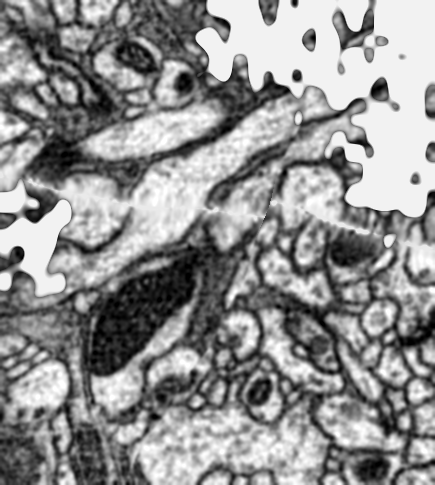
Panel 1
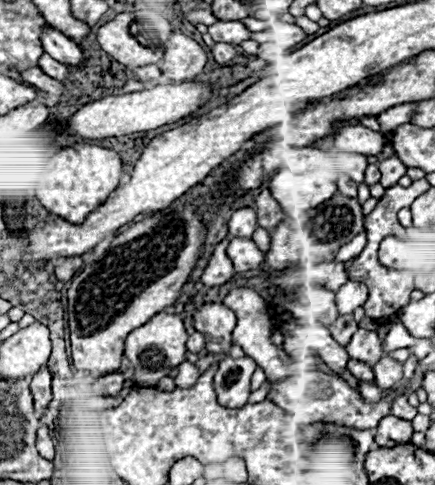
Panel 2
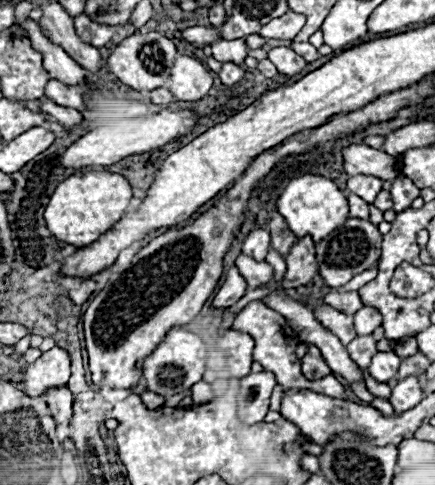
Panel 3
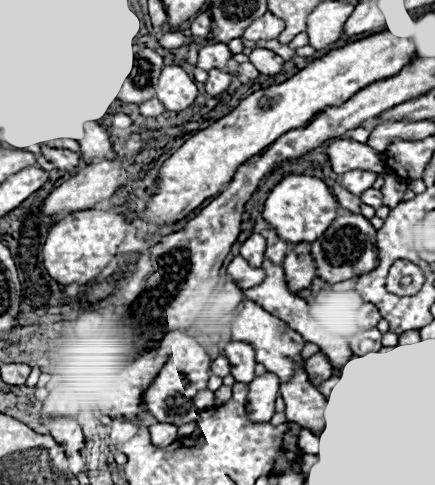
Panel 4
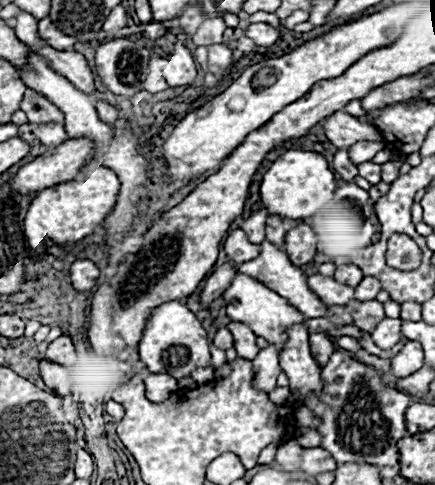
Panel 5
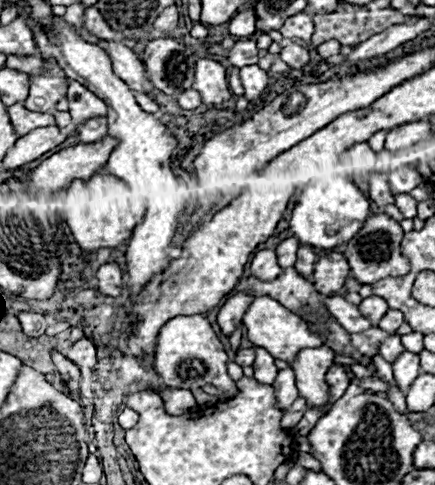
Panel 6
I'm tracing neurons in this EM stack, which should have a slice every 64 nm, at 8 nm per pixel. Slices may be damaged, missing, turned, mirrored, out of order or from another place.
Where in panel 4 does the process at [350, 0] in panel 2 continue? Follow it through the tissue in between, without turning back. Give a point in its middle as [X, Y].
[325, 24]

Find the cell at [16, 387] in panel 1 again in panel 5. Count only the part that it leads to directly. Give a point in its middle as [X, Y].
[63, 352]

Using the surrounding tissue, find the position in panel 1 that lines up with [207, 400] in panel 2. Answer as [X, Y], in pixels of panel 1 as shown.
[238, 413]

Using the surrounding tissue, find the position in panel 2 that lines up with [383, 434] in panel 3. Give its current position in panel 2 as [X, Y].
[362, 409]

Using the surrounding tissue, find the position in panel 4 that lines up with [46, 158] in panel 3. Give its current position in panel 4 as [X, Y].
[41, 197]

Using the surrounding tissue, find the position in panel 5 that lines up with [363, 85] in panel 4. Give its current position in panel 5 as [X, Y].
[361, 59]

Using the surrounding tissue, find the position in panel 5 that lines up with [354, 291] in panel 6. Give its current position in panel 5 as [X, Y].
[328, 262]

